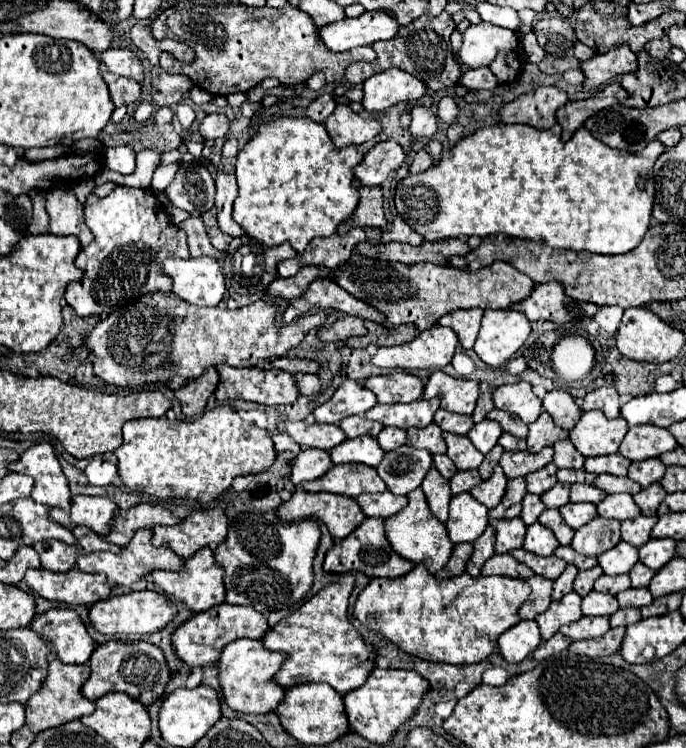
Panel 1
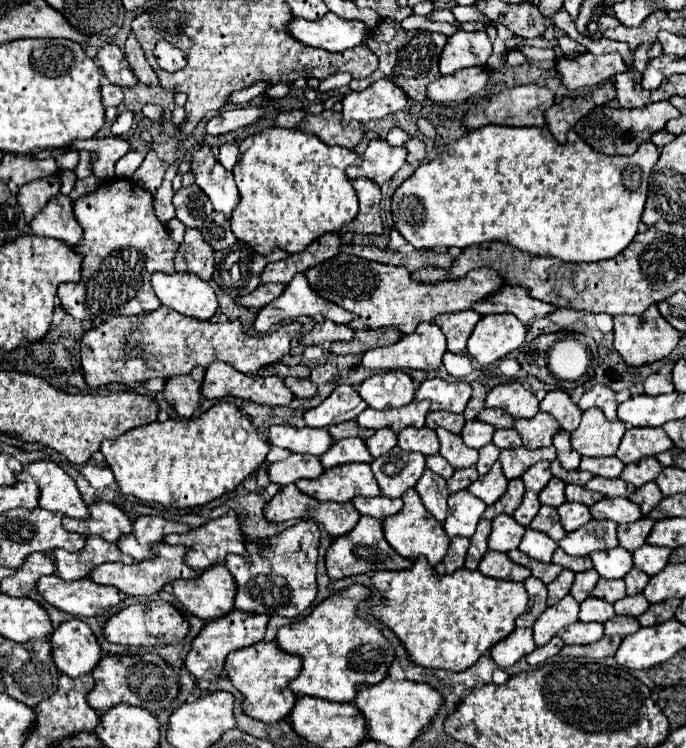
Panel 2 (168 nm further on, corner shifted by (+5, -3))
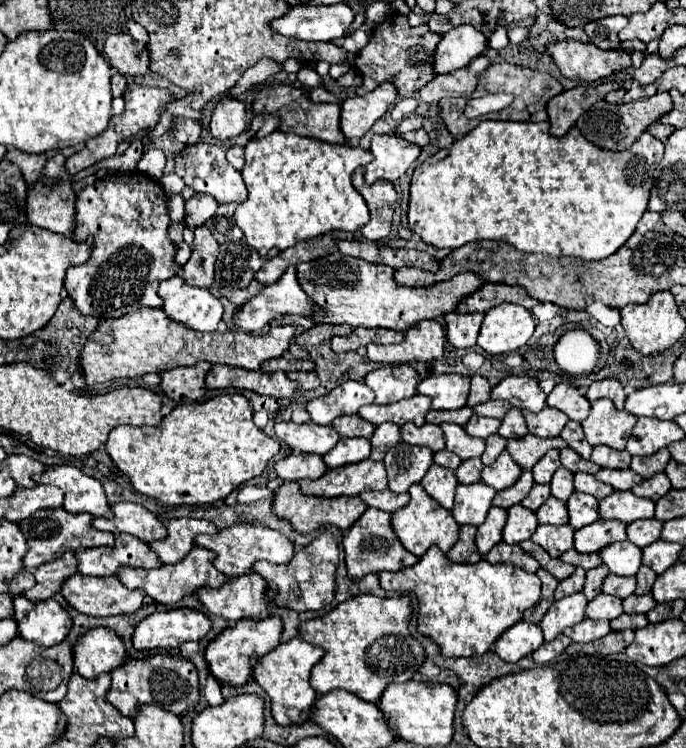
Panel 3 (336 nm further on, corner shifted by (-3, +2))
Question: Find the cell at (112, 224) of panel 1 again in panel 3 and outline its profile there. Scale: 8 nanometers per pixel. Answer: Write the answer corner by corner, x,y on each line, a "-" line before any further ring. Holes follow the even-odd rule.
127,173
127,175
107,175
93,185
87,185
77,195
77,229
73,233
75,241
85,241
93,235
93,251
87,263
69,267
65,277
65,289
73,299
75,307
83,315
93,315
97,319
113,319
125,313
131,313
143,305
147,307
161,307
161,297
157,295
157,287
163,279
169,279
181,271
181,265
175,263
177,247
167,235
167,227
171,223
169,209
165,203
165,191
159,183
143,177
141,173

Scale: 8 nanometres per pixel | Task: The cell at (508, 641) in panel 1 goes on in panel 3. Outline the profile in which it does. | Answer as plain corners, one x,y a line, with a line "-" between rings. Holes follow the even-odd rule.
519,621
497,639
495,653
505,661
517,663
519,659
531,655
537,647
541,647
541,643
543,643
541,627
527,621

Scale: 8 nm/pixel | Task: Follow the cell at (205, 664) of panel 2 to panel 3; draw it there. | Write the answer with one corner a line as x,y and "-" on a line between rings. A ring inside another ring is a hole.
277,615
265,617
265,619
239,619
233,627
223,629
213,641
207,643
205,647
205,661
215,679
227,685
245,685
247,679
251,677
251,669
255,661
265,655
267,651
273,651
281,643
281,631
283,631
283,621

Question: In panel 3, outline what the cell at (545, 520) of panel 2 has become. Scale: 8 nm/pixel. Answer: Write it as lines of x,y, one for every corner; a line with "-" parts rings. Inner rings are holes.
549,497
541,509
537,509
539,525
567,525
567,505
555,497

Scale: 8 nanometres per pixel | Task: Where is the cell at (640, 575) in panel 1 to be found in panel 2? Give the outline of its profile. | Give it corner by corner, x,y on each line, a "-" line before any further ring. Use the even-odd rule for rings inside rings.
633,568
633,570
631,570
623,580
625,580
625,584
627,584
627,594
633,596
633,594
643,592
643,588
645,588
647,582
649,582
649,576
647,576
645,572

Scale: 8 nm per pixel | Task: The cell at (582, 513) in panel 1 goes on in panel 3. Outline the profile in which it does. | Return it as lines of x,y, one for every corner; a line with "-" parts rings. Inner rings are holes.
573,493
567,501
569,507
569,525
581,529
599,519
599,501
587,493

